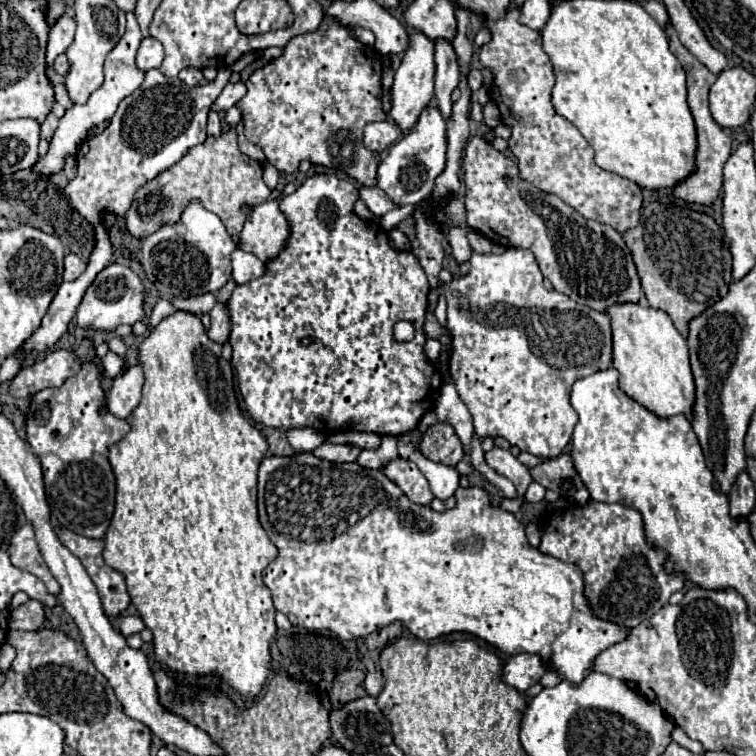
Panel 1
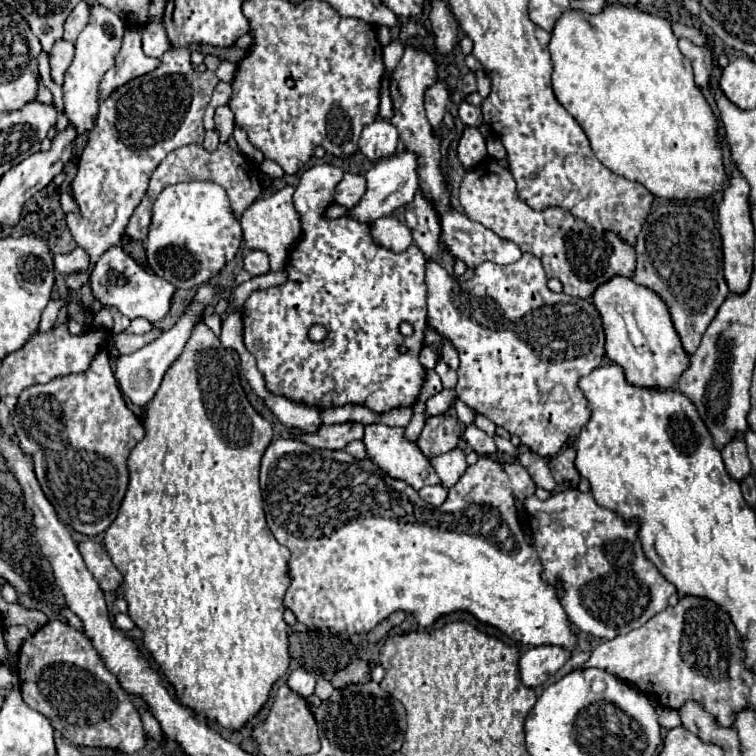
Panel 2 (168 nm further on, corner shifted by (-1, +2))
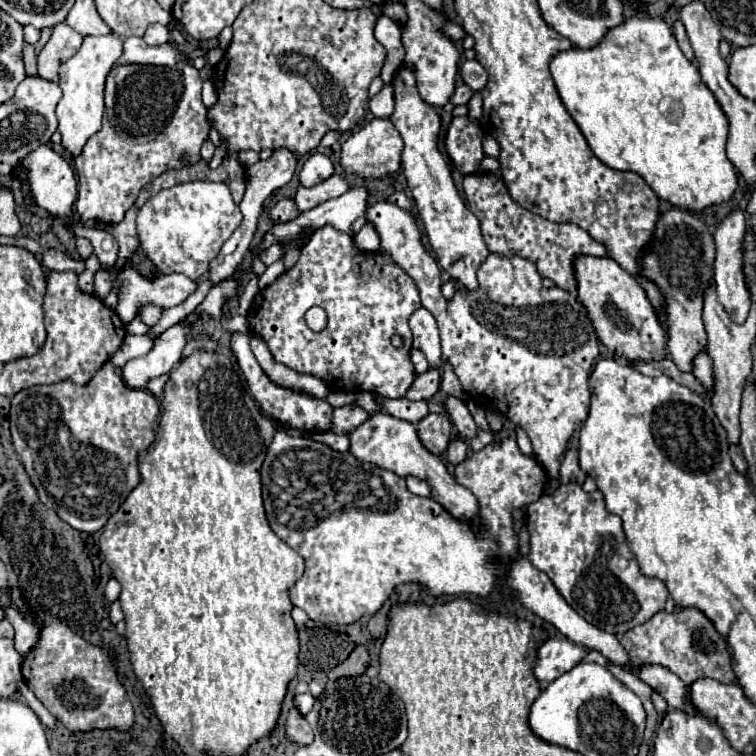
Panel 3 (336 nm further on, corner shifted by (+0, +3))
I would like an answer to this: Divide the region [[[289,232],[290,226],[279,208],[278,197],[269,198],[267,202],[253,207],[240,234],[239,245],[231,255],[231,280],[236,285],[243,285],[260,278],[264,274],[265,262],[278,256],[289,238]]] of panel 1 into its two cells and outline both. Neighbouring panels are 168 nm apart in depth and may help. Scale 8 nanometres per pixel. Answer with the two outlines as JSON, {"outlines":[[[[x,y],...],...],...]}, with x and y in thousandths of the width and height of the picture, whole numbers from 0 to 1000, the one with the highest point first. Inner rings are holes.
{"outlines":[[[[360,261],[332,276],[315,325],[351,348],[365,341],[373,332],[382,307],[384,299],[369,275],[369,263]]],[[[316,325],[306,337],[306,352],[308,353],[306,370],[312,377],[328,376],[328,373],[344,368],[351,356],[351,348],[341,339],[320,331]]]]}

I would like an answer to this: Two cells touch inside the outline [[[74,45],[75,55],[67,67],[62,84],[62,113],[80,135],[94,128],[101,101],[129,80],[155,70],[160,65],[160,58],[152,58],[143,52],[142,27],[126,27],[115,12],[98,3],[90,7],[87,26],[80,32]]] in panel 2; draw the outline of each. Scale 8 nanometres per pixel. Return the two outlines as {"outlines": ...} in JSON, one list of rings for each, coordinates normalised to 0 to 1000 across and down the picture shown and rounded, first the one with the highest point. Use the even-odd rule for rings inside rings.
{"outlines":[[[[126,4],[119,9],[119,24],[112,38],[106,42],[99,54],[99,73],[89,89],[82,111],[83,138],[82,149],[98,167],[102,177],[110,177],[124,169],[132,138],[132,108],[144,90],[152,86],[153,74],[160,65],[167,32],[163,26]]],[[[167,36],[152,86],[134,104],[132,134],[142,131],[157,114],[201,95],[210,86],[212,77],[194,74],[188,66],[188,36]]]]}

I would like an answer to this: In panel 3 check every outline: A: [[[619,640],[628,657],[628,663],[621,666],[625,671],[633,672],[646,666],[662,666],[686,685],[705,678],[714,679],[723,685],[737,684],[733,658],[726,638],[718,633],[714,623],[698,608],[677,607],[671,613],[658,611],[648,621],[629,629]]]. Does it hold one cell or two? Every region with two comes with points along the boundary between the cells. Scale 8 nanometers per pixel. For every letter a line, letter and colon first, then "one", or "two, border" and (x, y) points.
A: one

